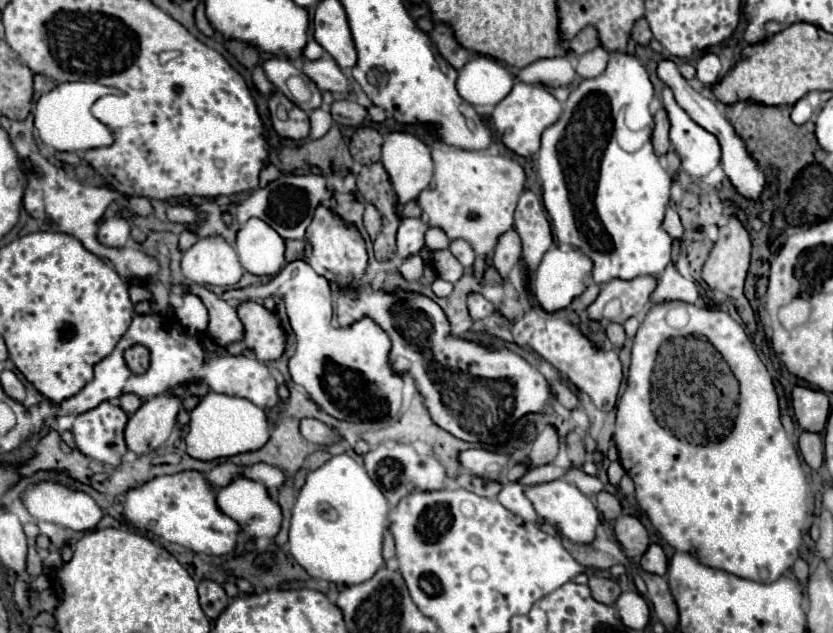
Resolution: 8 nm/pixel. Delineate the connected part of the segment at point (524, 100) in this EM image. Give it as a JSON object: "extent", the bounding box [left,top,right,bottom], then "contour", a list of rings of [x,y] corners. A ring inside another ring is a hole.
{"extent":[490,82,562,156],"contour":[[[516,82],[512,92],[494,108],[490,120],[498,130],[506,148],[510,148],[520,156],[532,156],[540,150],[542,132],[558,120],[560,112],[562,112],[562,104],[548,90],[526,82]]]}

